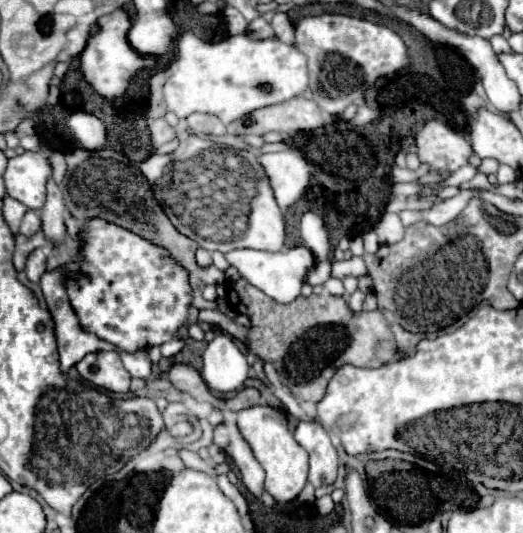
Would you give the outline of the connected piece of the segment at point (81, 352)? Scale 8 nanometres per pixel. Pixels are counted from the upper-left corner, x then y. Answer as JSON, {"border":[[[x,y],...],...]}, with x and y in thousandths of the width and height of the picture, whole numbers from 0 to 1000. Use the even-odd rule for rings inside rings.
{"border":[[[132,493],[124,501],[124,508],[94,508],[78,520],[75,527],[75,538],[82,546],[82,557],[86,557],[86,568],[94,576],[94,587],[101,595],[101,606],[105,606],[105,636],[109,636],[109,655],[113,655],[113,674],[117,674],[117,696],[128,700],[140,685],[147,685],[166,662],[178,662],[178,659],[205,659],[205,655],[220,655],[212,644],[201,644],[197,636],[185,636],[185,629],[178,625],[163,625],[155,621],[151,606],[147,606],[147,595],[143,595],[143,583],[136,580],[132,572],[132,561],[128,561],[128,546],[124,546],[124,523],[132,520],[147,520],[147,501],[151,493]]]}

